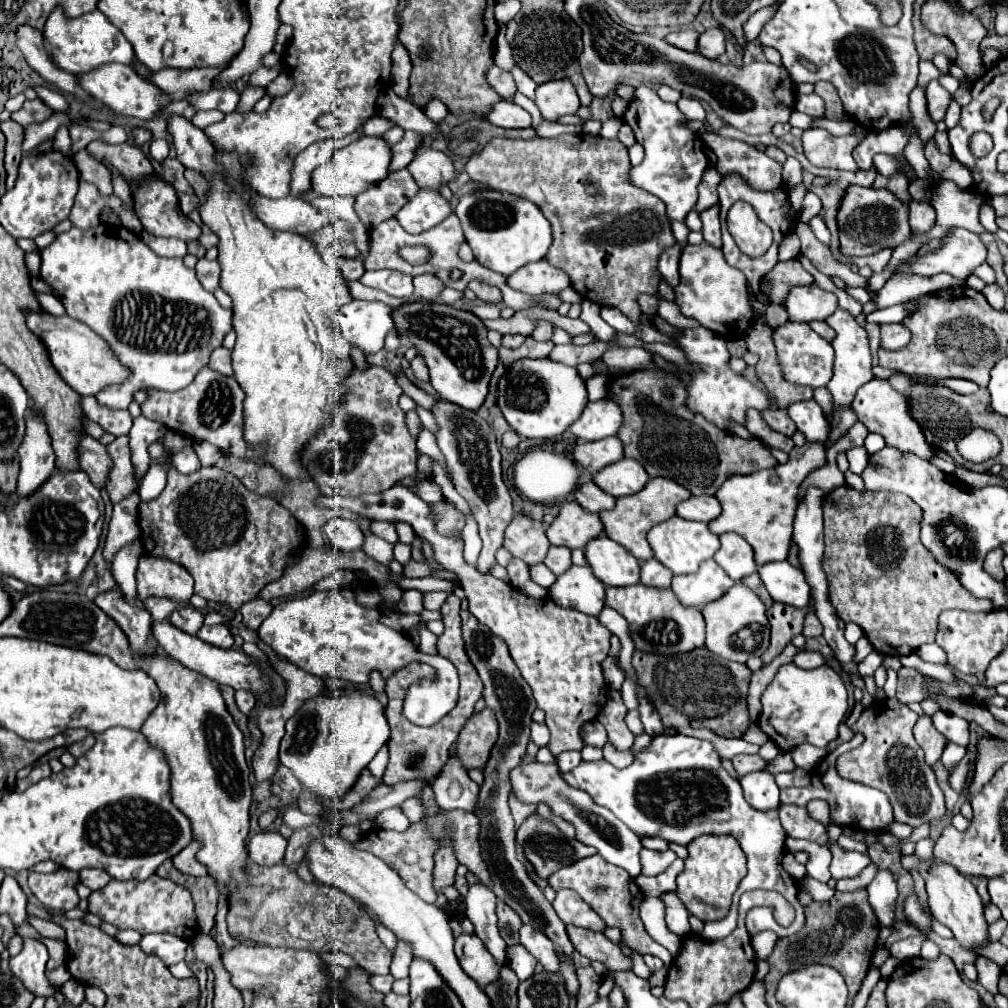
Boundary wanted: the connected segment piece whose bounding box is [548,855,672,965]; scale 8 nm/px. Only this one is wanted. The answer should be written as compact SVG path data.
M592 855L592 857L580 859L578 863L560 867L558 871L554 871L548 877L548 883L556 891L558 889L572 889L572 891L576 891L604 919L606 925L618 927L622 931L622 937L626 939L626 943L632 949L636 949L638 953L642 953L642 955L646 955L646 953L656 955L656 957L660 957L664 961L664 965L672 963L670 951L666 947L658 945L646 933L644 923L642 923L642 919L638 915L638 909L640 909L640 903L642 903L642 891L636 885L636 881L632 877L628 877L626 871L622 871L622 867L614 867L612 863L606 863L606 859L602 859L600 855Z

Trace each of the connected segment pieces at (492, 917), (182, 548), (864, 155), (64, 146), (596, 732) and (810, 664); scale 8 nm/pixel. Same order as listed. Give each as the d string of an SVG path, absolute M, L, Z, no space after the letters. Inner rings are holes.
M470 885L464 905L466 917L474 925L474 935L478 935L478 939L486 945L496 963L504 963L506 943L502 941L498 929L494 891L490 891L490 887L484 885Z
M214 465L200 467L200 471L190 475L182 475L172 469L162 495L138 507L138 523L142 529L142 545L148 555L168 557L184 565L194 577L194 593L202 595L206 601L230 603L234 609L256 599L268 583L280 579L288 567L288 557L294 555L296 549L304 547L304 539L300 543L300 523L286 507L274 499L248 491L238 477Z
M892 125L886 131L878 131L878 133L874 131L862 141L860 147L854 149L854 161L862 171L868 171L872 167L872 157L876 153L892 153L892 155L902 153L904 147L908 145L910 135L914 133L918 133L918 129L912 125L902 129L898 129L898 125Z
M60 125L58 131L56 131L56 135L54 135L54 149L72 155L72 151L70 151L70 137L68 137L68 127L66 125Z
M590 721L582 727L582 739L586 745L594 745L594 747L604 747L604 743L608 741L606 737L606 729L602 727L600 721Z
M802 651L794 657L794 663L800 667L800 669L816 669L820 665L826 663L826 659L820 655L820 653L814 653L814 651Z

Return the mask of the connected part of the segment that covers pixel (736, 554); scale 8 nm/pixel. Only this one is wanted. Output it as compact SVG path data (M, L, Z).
M722 533L720 535L720 549L714 555L714 561L734 581L740 581L758 571L752 547L738 533Z

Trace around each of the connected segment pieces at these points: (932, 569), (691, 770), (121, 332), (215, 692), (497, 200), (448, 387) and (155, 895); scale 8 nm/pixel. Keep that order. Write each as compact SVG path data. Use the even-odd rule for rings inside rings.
M842 485L824 497L824 571L830 583L830 601L842 621L854 621L864 629L866 639L872 647L882 653L910 655L918 645L934 643L938 615L946 609L966 609L966 611L990 611L992 603L974 597L962 587L958 577L940 565L930 551L920 541L922 509L908 497L900 493L874 493L856 491Z
M660 735L654 737L648 747L638 751L634 763L626 769L616 769L604 759L594 763L582 761L574 771L560 773L560 777L570 787L586 791L596 805L610 809L640 837L658 835L678 845L688 845L700 835L734 835L738 839L748 859L748 875L740 881L726 919L704 923L704 939L720 939L734 931L738 899L744 891L752 889L768 889L784 895L796 909L796 921L790 927L780 927L776 921L746 921L750 935L756 935L762 929L772 929L778 937L788 937L804 927L804 907L798 901L798 883L782 869L786 833L780 825L778 811L754 811L746 803L740 783L724 771L710 741L686 735Z
M98 225L88 231L72 227L40 255L40 277L52 287L52 295L72 319L92 327L130 371L124 383L108 385L96 393L98 405L108 409L128 409L134 393L146 387L184 389L232 329L232 311L222 309L216 297L202 289L194 269L188 269L182 259L156 255L124 227ZM198 309L206 311L204 319L196 317Z
M148 653L148 655L134 655L138 667L146 671L160 689L160 703L150 713L150 717L142 725L142 733L148 737L152 745L166 753L166 761L172 769L170 779L170 793L176 807L182 807L182 813L192 821L194 839L202 843L198 851L198 861L208 867L208 873L218 881L224 883L224 895L230 895L238 883L246 883L244 867L250 863L246 855L246 837L248 837L248 809L252 801L252 787L248 781L250 769L244 759L244 735L236 727L232 715L226 711L220 687L216 681L206 679L204 675L184 667L180 661L170 657L168 653Z
M478 189L468 193L460 199L456 215L462 221L464 237L472 247L476 261L506 277L526 263L544 259L552 245L552 229L542 211L534 203L510 193L500 193L494 189Z
M420 301L396 309L394 323L400 337L408 339L424 355L430 369L430 383L438 395L466 411L478 411L488 395L488 383L498 363L498 351L488 343L484 323L468 311L444 303L424 305Z
M152 875L146 883L122 883L110 881L106 887L92 891L88 897L88 911L100 915L106 923L118 925L120 929L136 929L146 933L170 933L182 939L194 937L198 925L194 915L194 901L186 887L176 885L170 879Z

